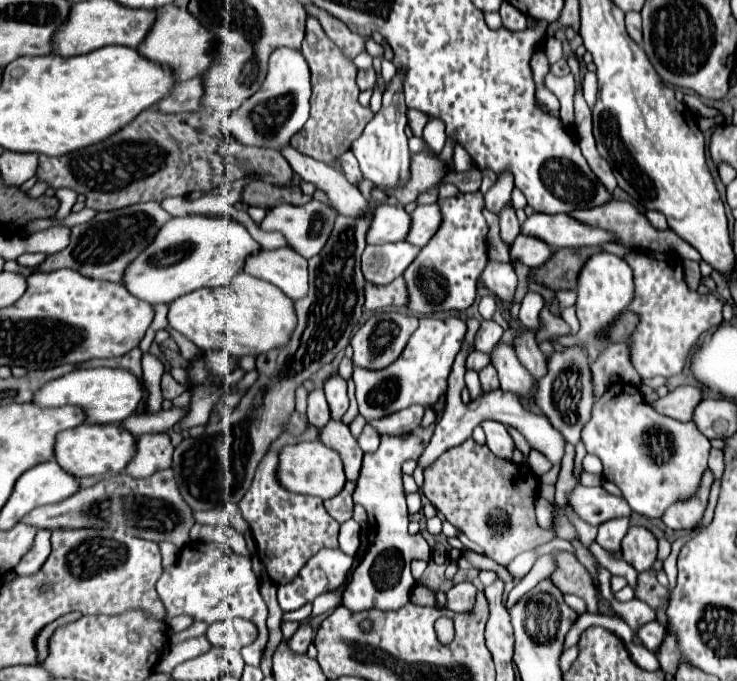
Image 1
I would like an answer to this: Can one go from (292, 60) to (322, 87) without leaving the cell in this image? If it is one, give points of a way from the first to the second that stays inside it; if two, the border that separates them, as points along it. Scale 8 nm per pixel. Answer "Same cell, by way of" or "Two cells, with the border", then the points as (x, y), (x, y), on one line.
Two cells, with the border (290, 143), (290, 139), (299, 130), (303, 129), (305, 122), (307, 122), (310, 116), (311, 73), (307, 60), (304, 59), (300, 49)

